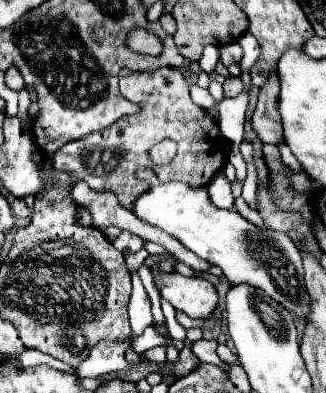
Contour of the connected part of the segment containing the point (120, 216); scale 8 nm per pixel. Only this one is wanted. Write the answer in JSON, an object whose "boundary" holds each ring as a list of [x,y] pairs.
{"boundary":[[[77,183],[75,187],[73,187],[73,191],[71,191],[71,195],[73,195],[73,199],[75,199],[75,203],[77,205],[85,205],[87,209],[89,209],[89,213],[91,213],[91,217],[93,217],[93,225],[97,227],[97,229],[105,229],[105,227],[109,227],[109,225],[115,225],[115,227],[119,227],[121,231],[131,231],[131,233],[137,233],[139,237],[143,237],[143,239],[147,239],[147,241],[153,241],[153,243],[159,243],[159,245],[163,245],[171,255],[175,255],[181,263],[185,263],[185,265],[189,265],[189,267],[193,267],[193,269],[197,269],[197,271],[207,271],[211,265],[207,263],[207,261],[203,261],[203,259],[199,259],[195,253],[189,253],[175,237],[171,237],[171,235],[167,235],[165,231],[161,231],[161,229],[157,229],[157,227],[153,227],[153,225],[149,225],[149,223],[145,223],[145,221],[141,221],[139,217],[135,217],[135,215],[131,215],[127,209],[123,209],[123,207],[119,207],[119,201],[115,199],[115,195],[109,195],[109,193],[97,193],[97,191],[93,191],[93,189],[89,189],[89,185],[87,183]]]}

